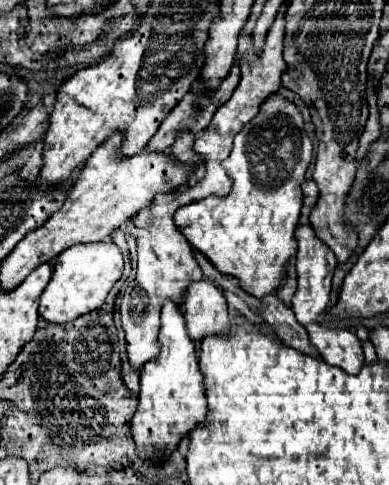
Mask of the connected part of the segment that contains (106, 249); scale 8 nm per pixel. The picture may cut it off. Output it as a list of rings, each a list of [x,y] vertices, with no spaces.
[[[92,243],[92,245],[74,245],[58,255],[52,271],[52,279],[46,285],[40,297],[40,317],[48,323],[62,325],[78,319],[94,309],[98,309],[114,283],[122,277],[124,261],[120,249],[112,243]]]

